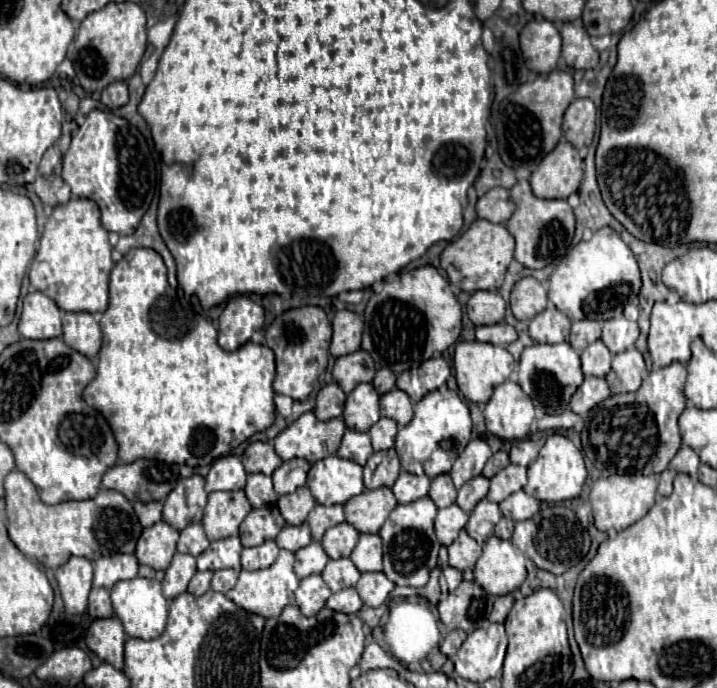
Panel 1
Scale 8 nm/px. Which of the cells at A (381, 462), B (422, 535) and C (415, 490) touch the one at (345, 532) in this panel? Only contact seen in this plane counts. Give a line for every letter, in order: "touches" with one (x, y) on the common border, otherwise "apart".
A: apart
B: apart
C: apart

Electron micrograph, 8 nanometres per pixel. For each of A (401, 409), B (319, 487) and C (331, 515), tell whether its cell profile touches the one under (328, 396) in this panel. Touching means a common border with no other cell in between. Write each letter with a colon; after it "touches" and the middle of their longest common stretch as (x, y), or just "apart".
A: apart
B: apart
C: apart

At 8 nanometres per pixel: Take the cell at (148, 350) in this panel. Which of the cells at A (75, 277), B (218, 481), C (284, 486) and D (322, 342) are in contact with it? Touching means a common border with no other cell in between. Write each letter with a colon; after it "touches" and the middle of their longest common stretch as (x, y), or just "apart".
A: touches (108, 288)
B: touches (220, 457)
C: apart
D: touches (275, 367)

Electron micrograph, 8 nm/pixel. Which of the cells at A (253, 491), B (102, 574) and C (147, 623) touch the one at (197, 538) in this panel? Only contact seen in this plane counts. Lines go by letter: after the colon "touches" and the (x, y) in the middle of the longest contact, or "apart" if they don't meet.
A: apart
B: apart
C: apart

